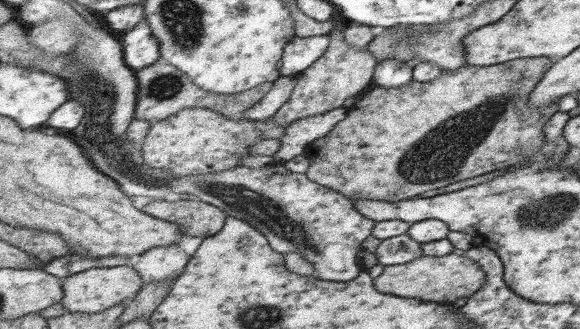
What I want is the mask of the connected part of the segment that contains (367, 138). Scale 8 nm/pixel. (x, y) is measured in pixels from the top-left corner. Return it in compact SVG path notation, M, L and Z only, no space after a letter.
M523 58L516 61L508 61L502 64L477 67L465 65L455 72L441 71L439 76L435 77L428 83L420 83L419 81L409 81L407 84L398 87L375 87L371 86L364 92L356 102L345 113L345 118L333 125L333 128L314 142L310 142L303 150L303 155L308 159L309 168L304 173L304 176L327 187L332 191L341 193L349 200L357 199L373 199L376 201L397 202L421 194L427 190L435 190L453 184L458 180L470 179L476 176L484 175L495 170L507 169L517 165L517 162L524 162L530 154L533 154L542 146L542 141L545 137L545 122L557 112L558 104L550 104L545 108L527 108L527 99L532 89L540 82L540 78L551 68L557 60L549 60L549 58Z

